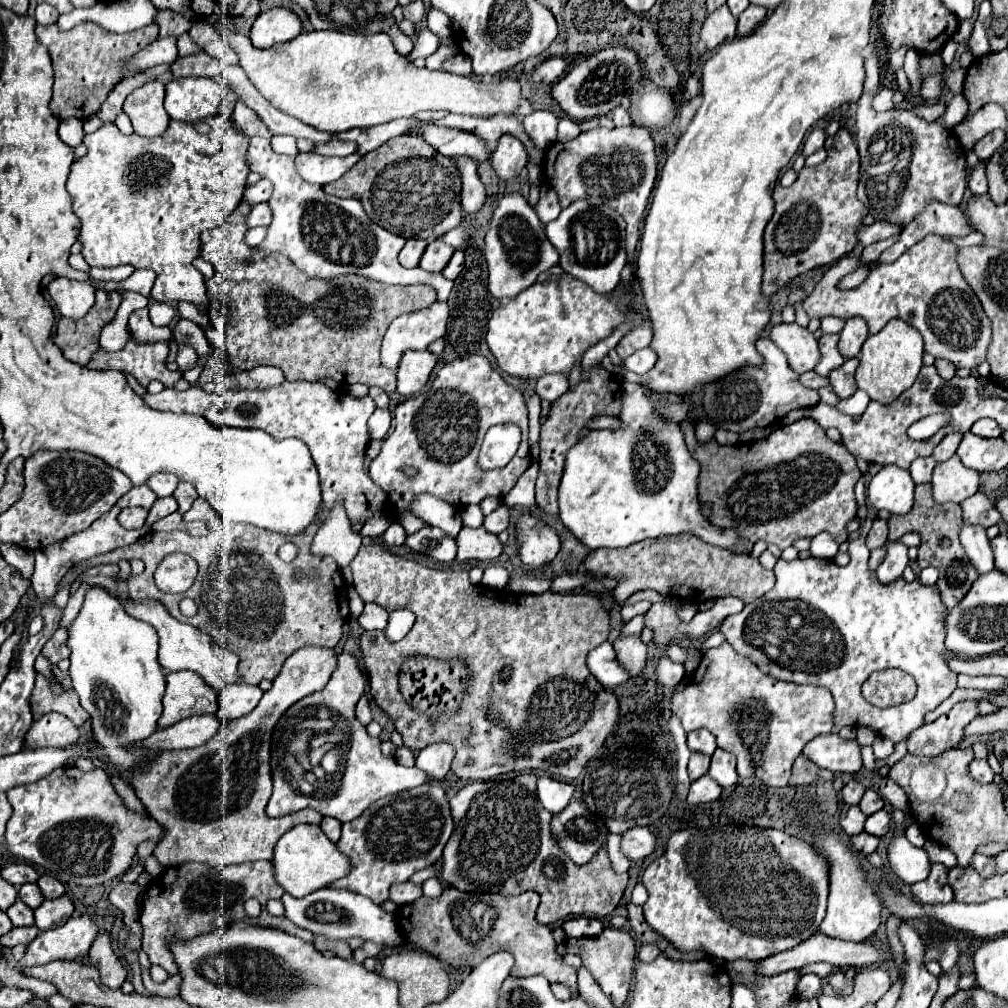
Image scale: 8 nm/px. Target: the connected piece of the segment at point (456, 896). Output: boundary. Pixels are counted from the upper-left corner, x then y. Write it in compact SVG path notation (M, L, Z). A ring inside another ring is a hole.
M445 888L439 898L417 898L411 904L411 914L401 912L401 932L409 944L427 950L441 962L463 968L477 966L497 950L509 950L515 958L513 976L525 978L541 974L549 982L561 982L577 988L577 970L563 964L549 926L537 924L535 910L539 906L537 892L523 892L517 898L503 898L501 894L469 894L455 888Z

